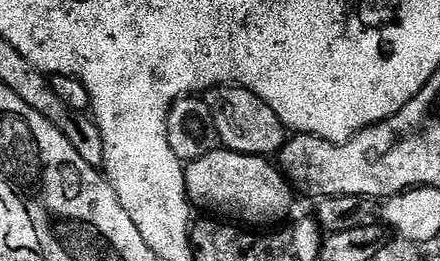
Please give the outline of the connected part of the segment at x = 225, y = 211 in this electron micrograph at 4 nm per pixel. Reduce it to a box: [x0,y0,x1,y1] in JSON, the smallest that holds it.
[185,151,296,230]

